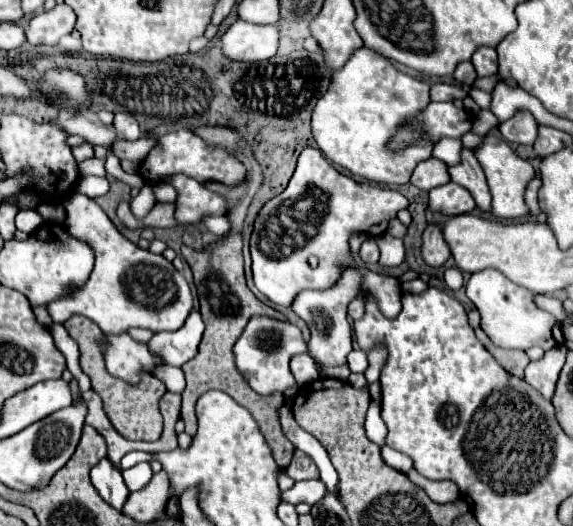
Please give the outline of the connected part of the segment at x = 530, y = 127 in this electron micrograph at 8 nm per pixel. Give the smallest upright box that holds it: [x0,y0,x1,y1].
[499,112,539,146]

